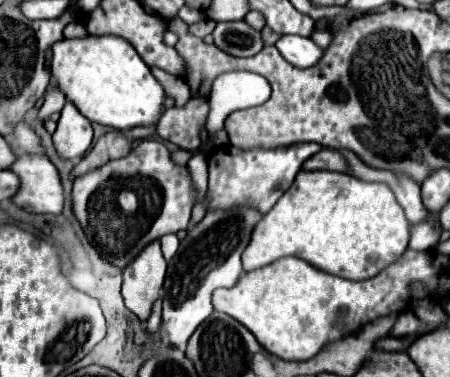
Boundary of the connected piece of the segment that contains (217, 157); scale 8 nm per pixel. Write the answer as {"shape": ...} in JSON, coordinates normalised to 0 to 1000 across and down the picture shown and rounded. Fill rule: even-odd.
{"shape":[[[647,382],[633,393],[611,398],[536,398],[518,387],[487,387],[478,393],[460,424],[464,424],[464,552],[518,552],[536,541],[562,541],[584,568],[598,562],[611,536],[638,509],[638,499],[651,488],[660,456],[669,451],[669,435],[713,403],[713,382]]]}

